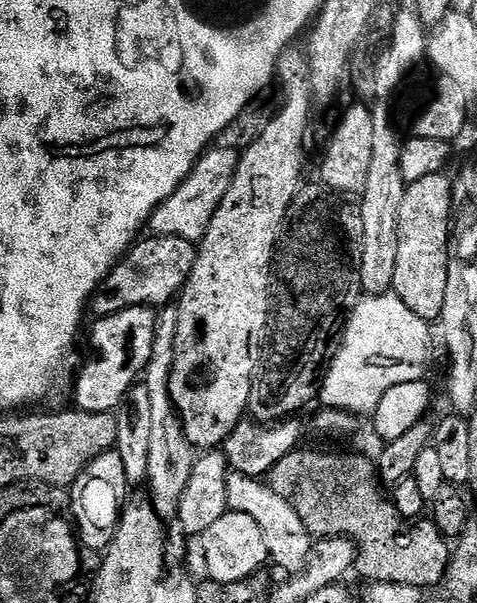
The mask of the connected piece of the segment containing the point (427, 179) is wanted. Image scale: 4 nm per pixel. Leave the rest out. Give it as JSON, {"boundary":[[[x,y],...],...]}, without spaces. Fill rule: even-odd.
{"boundary":[[[446,173],[424,176],[403,191],[401,212],[397,212],[397,268],[391,290],[413,316],[438,323],[448,287],[450,242],[453,225],[451,202],[447,199]]]}

